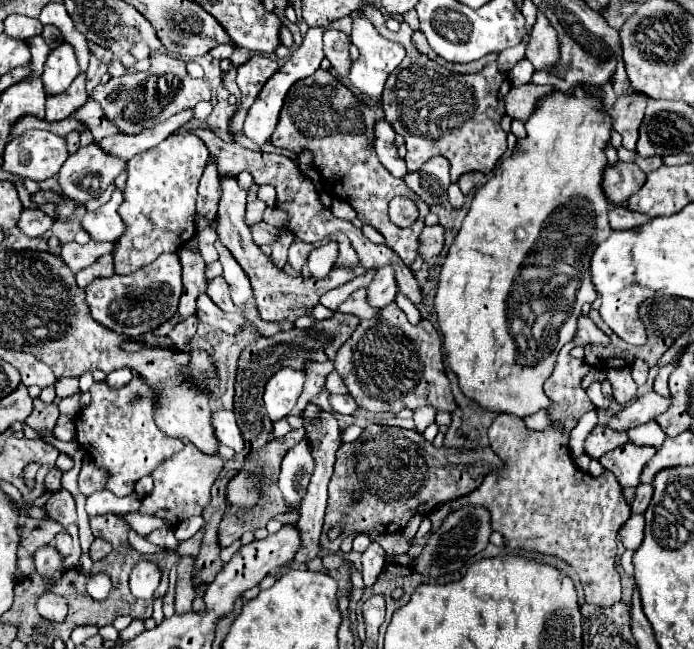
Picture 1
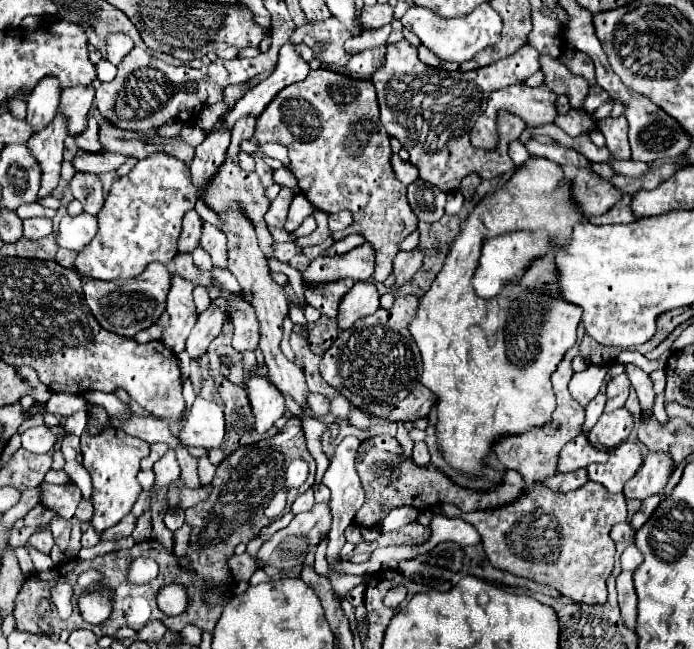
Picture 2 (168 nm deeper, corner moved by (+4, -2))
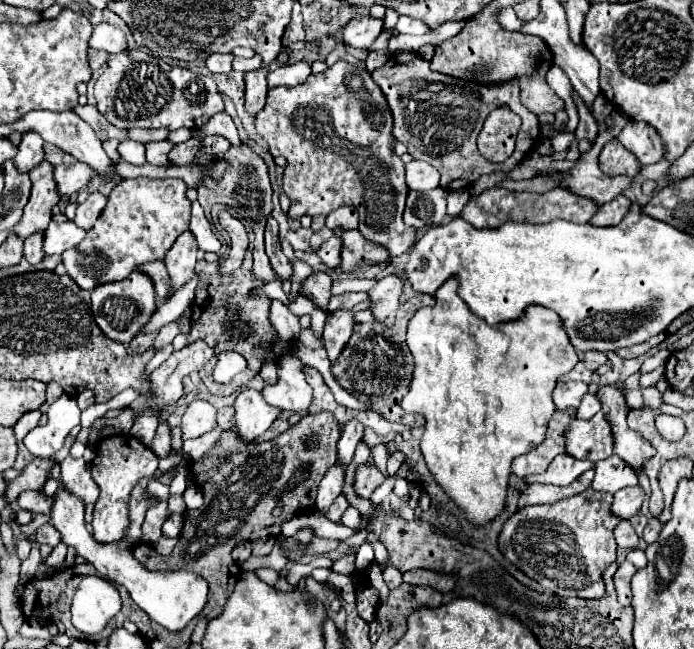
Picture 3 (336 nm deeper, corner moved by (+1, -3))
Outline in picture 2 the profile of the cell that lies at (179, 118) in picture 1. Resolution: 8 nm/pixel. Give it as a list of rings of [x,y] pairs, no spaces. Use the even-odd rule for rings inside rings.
[[[79,150],[73,166],[77,172],[85,172],[85,174],[105,174],[105,172],[115,172],[123,162],[127,160],[127,156],[123,154],[115,154],[115,152],[101,152],[101,154],[89,154]]]

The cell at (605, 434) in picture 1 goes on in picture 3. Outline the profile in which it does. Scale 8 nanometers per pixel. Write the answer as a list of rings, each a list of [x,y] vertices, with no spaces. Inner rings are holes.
[[[558,455],[554,457],[554,461],[550,463],[550,467],[546,469],[546,473],[542,475],[530,475],[524,481],[526,483],[550,483],[550,485],[568,485],[572,483],[578,475],[582,475],[584,471],[592,469],[594,463],[590,461],[580,461],[572,455]]]

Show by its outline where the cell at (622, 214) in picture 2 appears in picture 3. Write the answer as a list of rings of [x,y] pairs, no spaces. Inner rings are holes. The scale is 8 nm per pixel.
[[[618,195],[618,199],[600,205],[598,215],[594,215],[594,219],[590,219],[590,223],[598,225],[598,227],[618,225],[626,217],[626,213],[630,211],[630,207],[632,207],[632,201],[626,195]]]

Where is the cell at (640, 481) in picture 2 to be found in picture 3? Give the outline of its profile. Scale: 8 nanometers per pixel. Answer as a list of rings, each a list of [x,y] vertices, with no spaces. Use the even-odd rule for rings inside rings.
[[[640,485],[634,487],[624,487],[614,495],[614,503],[612,503],[612,511],[620,517],[620,519],[630,519],[632,515],[636,515],[644,503],[646,491]]]

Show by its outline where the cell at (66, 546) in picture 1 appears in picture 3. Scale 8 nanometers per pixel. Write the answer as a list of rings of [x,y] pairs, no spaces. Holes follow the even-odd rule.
[[[62,487],[56,493],[56,503],[50,513],[50,523],[56,527],[56,531],[62,535],[62,543],[76,547],[76,553],[84,557],[88,563],[92,563],[104,579],[110,579],[114,583],[120,583],[128,589],[130,597],[136,601],[140,609],[144,609],[156,623],[170,631],[182,631],[188,621],[192,621],[206,605],[208,595],[208,583],[200,575],[194,575],[190,571],[176,571],[176,573],[164,573],[164,571],[146,571],[134,555],[132,547],[126,541],[112,541],[112,543],[100,543],[88,533],[84,525],[84,503],[78,503],[74,495],[62,491]]]

